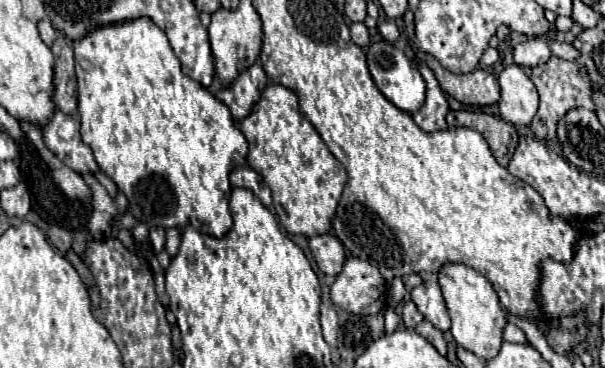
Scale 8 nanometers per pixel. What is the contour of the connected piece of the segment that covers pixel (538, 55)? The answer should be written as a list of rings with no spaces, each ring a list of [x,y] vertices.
[[[532,38],[526,42],[520,42],[514,46],[514,62],[518,66],[540,66],[544,62],[548,62],[548,58],[552,56],[550,46],[544,38]]]

